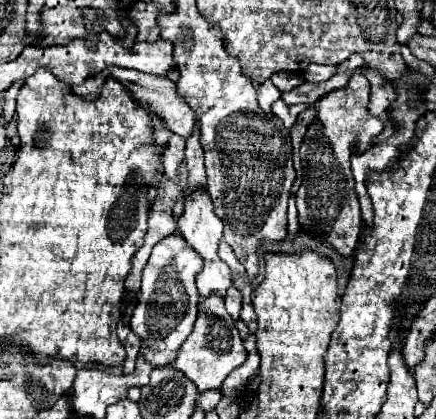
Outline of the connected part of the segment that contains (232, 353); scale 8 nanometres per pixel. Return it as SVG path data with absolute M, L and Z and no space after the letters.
M214 295L212 299L208 299L208 307L204 307L204 315L198 315L194 323L194 331L186 339L184 349L180 349L174 367L182 371L190 381L194 381L200 391L208 391L208 389L220 389L222 381L230 375L230 371L240 367L244 361L246 361L246 349L242 345L234 319L228 315L224 307L224 299L216 299Z

